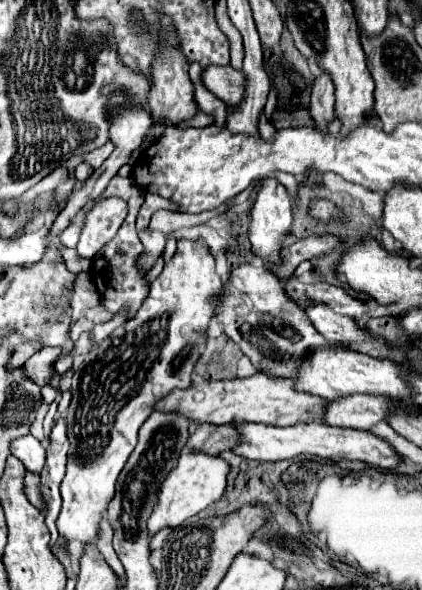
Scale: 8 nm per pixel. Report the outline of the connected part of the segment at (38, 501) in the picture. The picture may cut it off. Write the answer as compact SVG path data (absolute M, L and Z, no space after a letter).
M27 473L27 477L25 477L25 493L29 495L29 501L33 501L33 505L37 509L41 509L43 495L39 493L39 479L35 479L35 475L31 475L31 473Z

